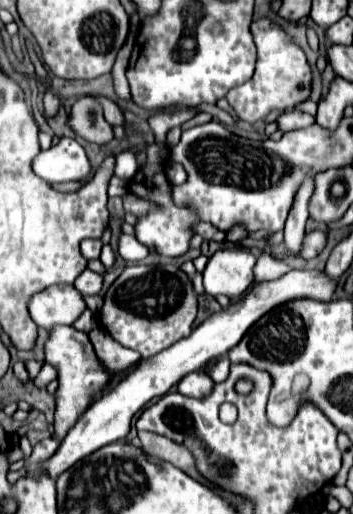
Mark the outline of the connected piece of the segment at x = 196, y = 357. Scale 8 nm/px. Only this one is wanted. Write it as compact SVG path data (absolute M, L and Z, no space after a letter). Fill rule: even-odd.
M291 270L277 280L259 282L259 284L251 286L239 302L233 302L229 308L219 310L213 316L209 316L203 324L199 324L191 332L189 338L179 340L177 344L165 348L163 352L159 352L153 358L141 360L141 364L119 386L115 386L103 398L95 400L91 404L91 408L87 408L81 414L81 418L67 432L61 446L49 460L45 460L43 464L39 464L35 468L29 468L29 466L21 468L17 472L17 478L29 478L29 476L39 478L43 472L47 472L49 478L57 480L57 476L61 476L61 472L65 472L67 468L77 464L81 458L93 454L101 446L107 446L111 442L125 438L129 434L129 422L135 416L135 412L139 412L155 396L165 396L169 392L169 388L175 386L187 374L201 372L211 360L225 356L231 348L235 348L241 342L241 338L249 330L249 326L253 322L257 322L263 314L267 314L271 308L275 308L283 302L295 300L295 298L313 298L313 300L329 302L335 294L335 288L337 288L337 280L329 278L323 270Z

